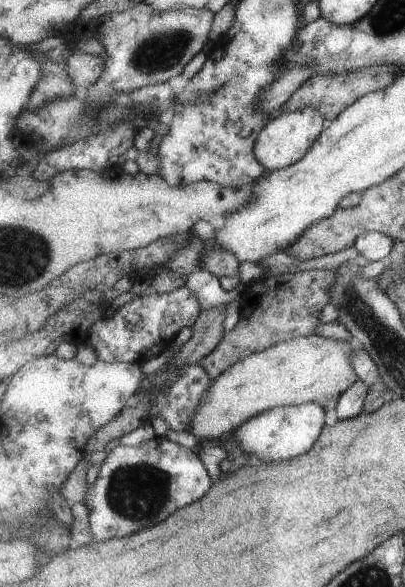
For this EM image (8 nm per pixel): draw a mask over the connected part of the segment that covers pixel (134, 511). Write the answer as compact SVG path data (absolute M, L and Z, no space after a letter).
M160 436L135 446L115 444L107 453L87 505L94 540L109 542L154 527L174 511L202 499L214 485L196 447L184 447Z

